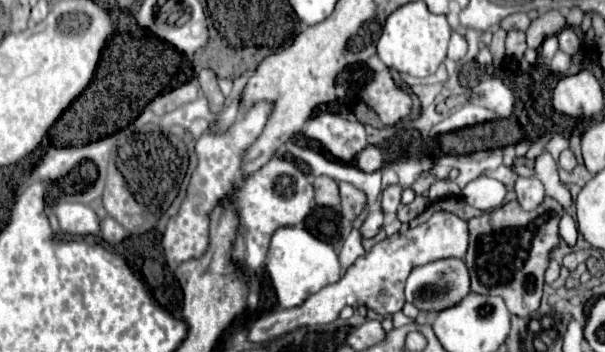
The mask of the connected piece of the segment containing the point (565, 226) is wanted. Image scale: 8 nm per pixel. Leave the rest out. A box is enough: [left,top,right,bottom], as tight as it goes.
[560,214,578,244]

